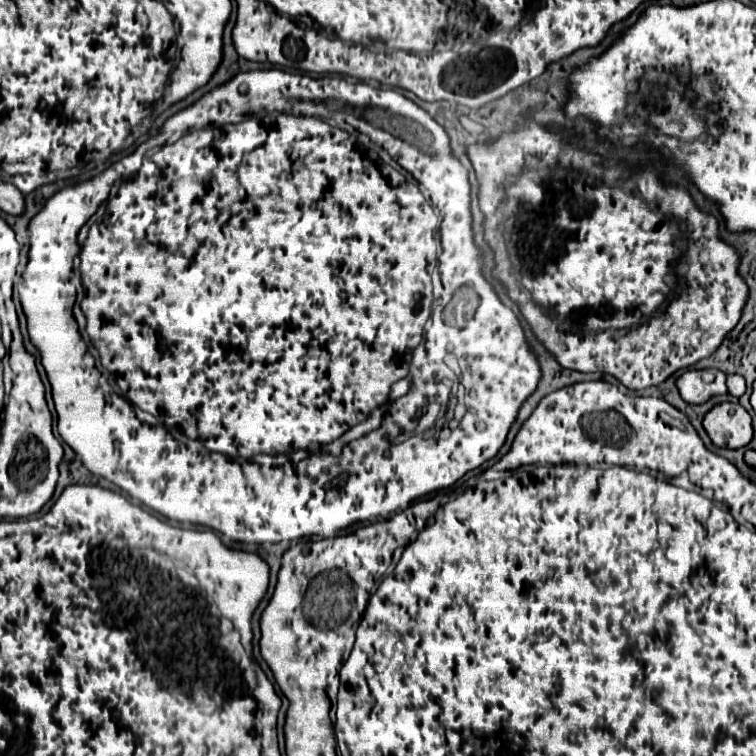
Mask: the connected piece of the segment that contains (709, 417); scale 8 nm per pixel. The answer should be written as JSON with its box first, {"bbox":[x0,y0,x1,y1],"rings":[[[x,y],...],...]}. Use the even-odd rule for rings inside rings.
{"bbox":[704,403,752,447],"rings":[[[718,403],[704,417],[704,429],[718,447],[746,447],[752,441],[752,417],[738,403]]]}

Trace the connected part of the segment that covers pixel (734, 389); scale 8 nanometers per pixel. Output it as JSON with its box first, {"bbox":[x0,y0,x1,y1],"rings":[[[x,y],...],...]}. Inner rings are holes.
{"bbox":[728,375,746,397],"rings":[[[728,375],[728,393],[740,397],[746,391],[746,379],[742,375]]]}

